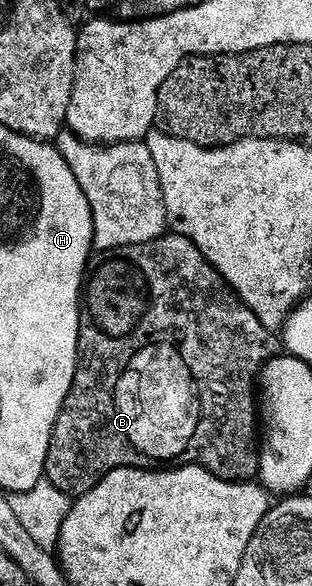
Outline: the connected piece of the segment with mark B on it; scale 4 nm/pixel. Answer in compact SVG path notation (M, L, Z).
M166 232L161 237L151 240L149 243L135 244L134 246L124 246L118 250L106 250L100 255L101 258L92 263L91 277L88 279L87 285L83 290L83 305L81 307L81 344L79 347L79 361L77 364L77 375L73 381L71 392L67 396L67 400L63 404L63 408L59 412L59 420L53 429L51 436L51 448L47 456L47 464L45 465L45 478L55 484L55 488L59 488L59 492L79 499L87 492L91 492L91 488L95 488L99 483L111 472L115 472L124 466L131 466L135 470L144 470L149 467L153 468L177 468L180 466L202 466L204 470L209 470L224 482L251 482L254 481L261 473L261 455L259 453L259 379L261 370L269 362L271 356L276 355L279 350L279 338L276 333L271 332L261 323L259 316L255 316L255 312L251 312L251 308L247 308L247 304L243 304L243 300L239 297L229 285L225 283L225 277L212 266L207 260L207 256L203 256L203 252L199 252L199 248L195 248L195 244L191 240L187 240L181 234Z

